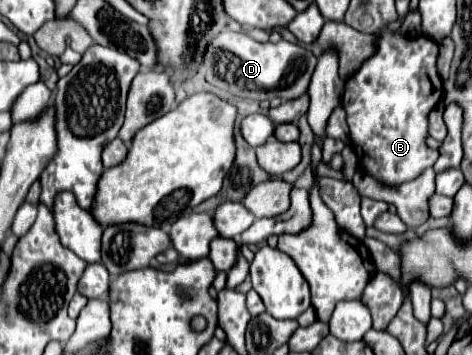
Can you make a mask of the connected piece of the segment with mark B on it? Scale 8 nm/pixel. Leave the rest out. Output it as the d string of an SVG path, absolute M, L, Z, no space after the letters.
M391 31L383 33L377 41L377 51L363 63L363 67L345 83L343 109L347 111L347 125L351 129L351 143L359 157L359 165L365 173L377 177L387 185L397 185L415 179L423 169L431 167L437 161L437 151L425 145L427 137L427 115L443 97L443 83L437 73L437 43L419 35L419 37L401 37Z

